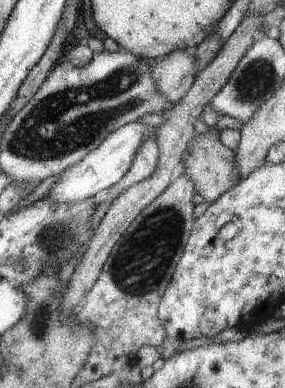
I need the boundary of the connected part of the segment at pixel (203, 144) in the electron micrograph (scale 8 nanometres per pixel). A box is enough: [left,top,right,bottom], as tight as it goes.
[183,128,240,203]

